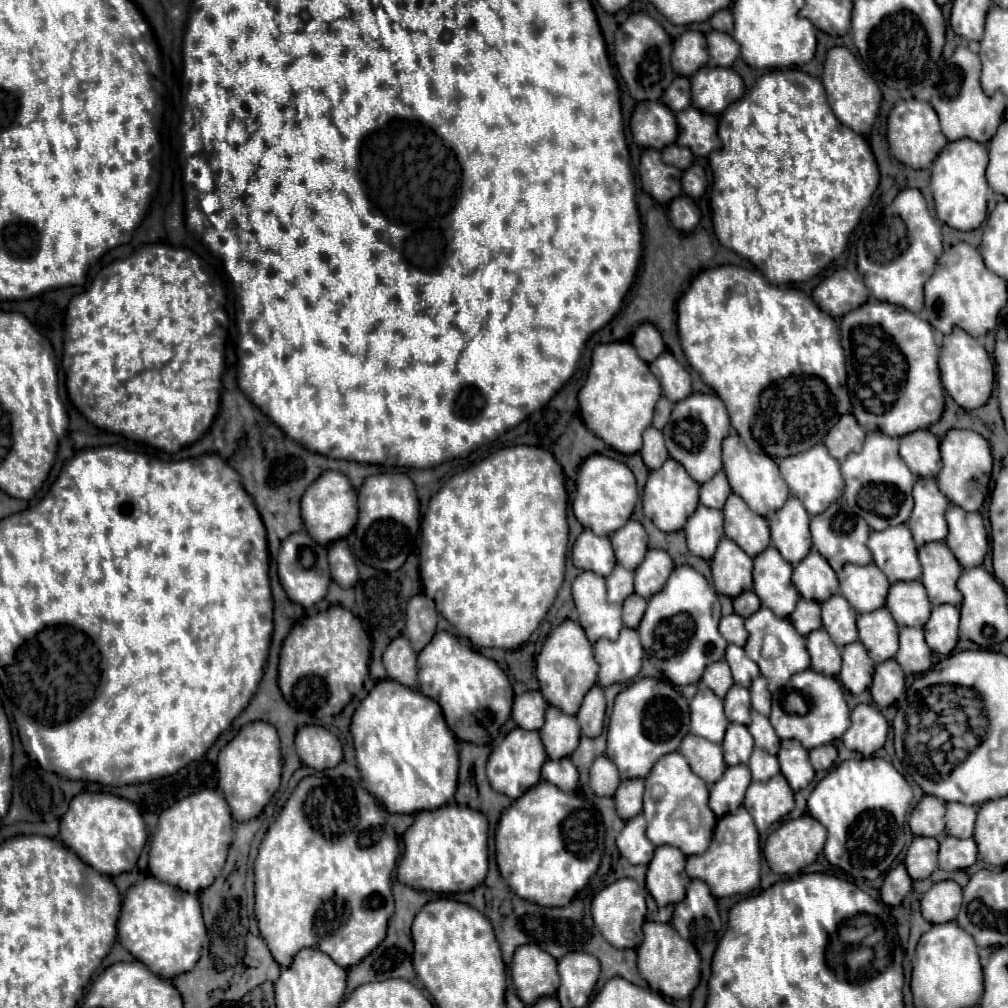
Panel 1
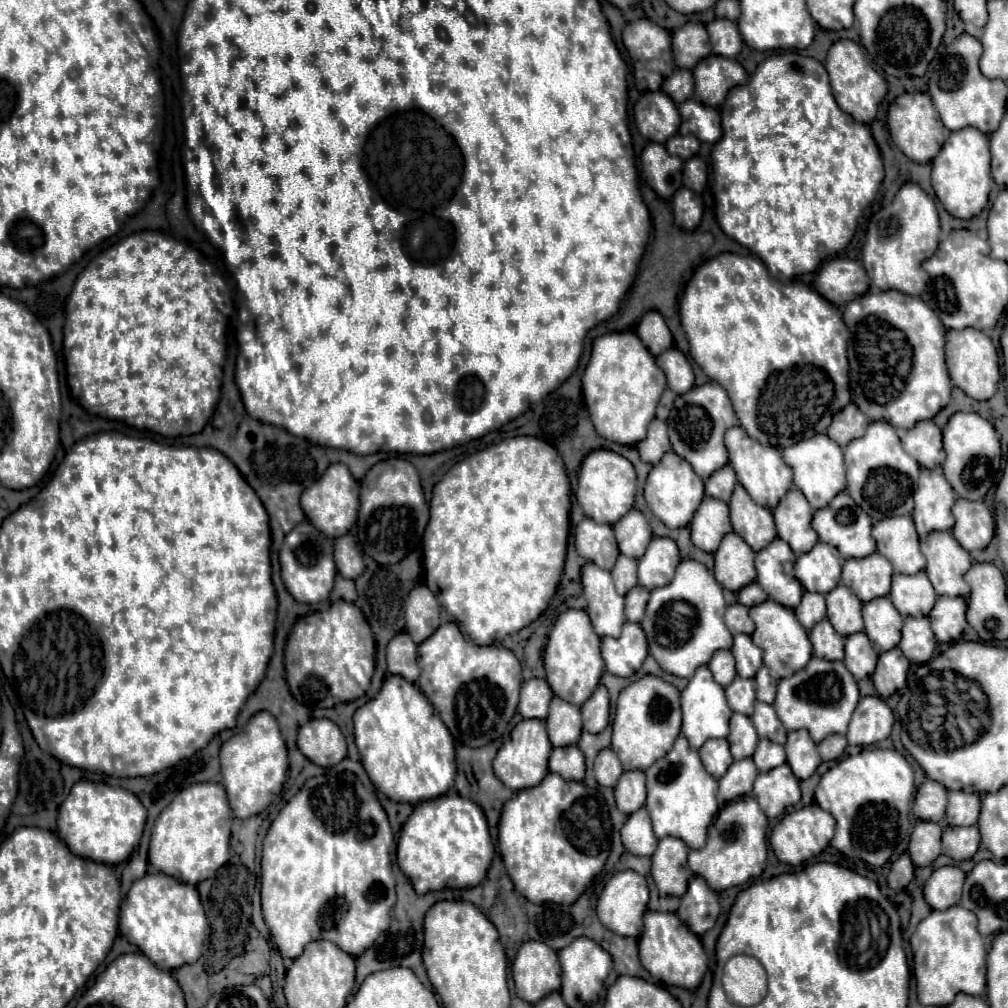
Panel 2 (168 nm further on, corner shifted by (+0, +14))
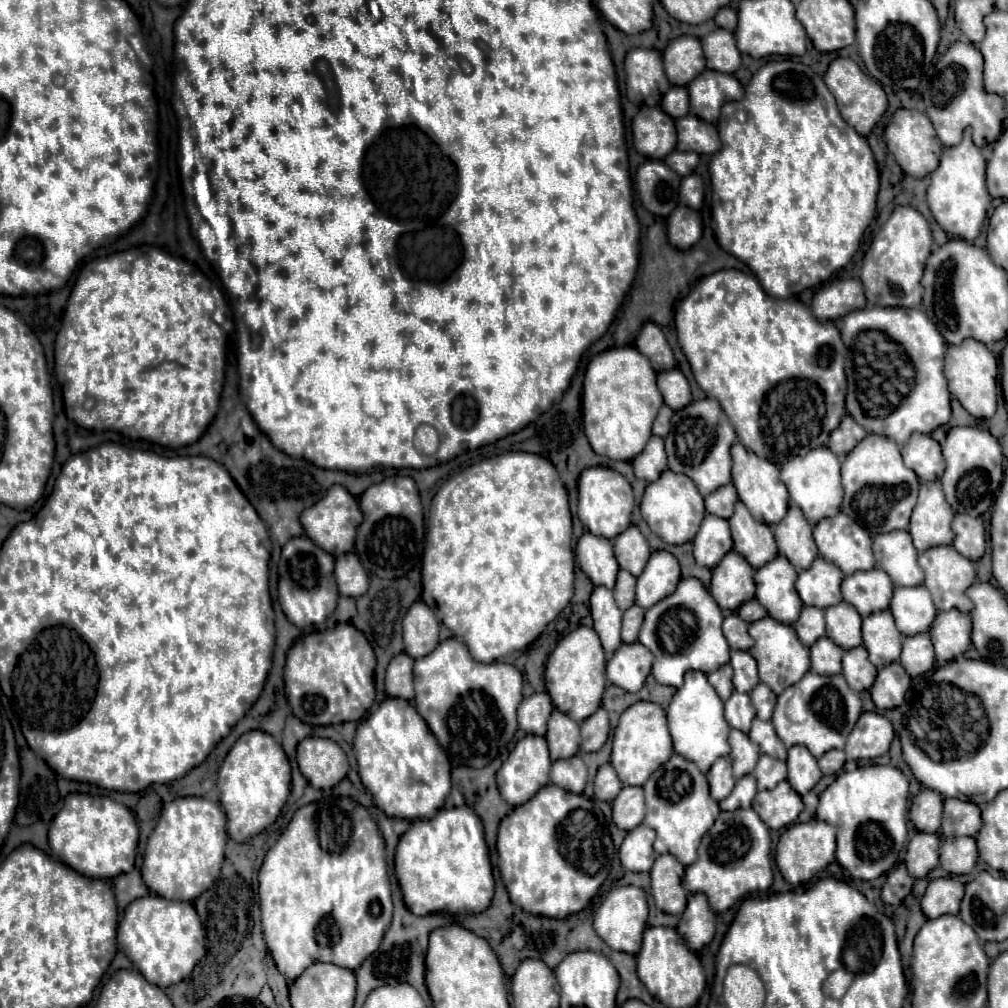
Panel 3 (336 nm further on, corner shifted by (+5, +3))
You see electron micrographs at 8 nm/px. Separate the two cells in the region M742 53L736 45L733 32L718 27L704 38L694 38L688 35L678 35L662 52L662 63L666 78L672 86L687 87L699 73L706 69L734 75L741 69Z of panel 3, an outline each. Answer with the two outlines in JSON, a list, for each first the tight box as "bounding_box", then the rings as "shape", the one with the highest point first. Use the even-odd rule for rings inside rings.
[{"bounding_box":[700,27,742,75],"shape":[[[718,27],[715,31],[700,39],[700,42],[702,43],[703,53],[706,58],[706,69],[731,75],[734,75],[736,71],[741,69],[742,53],[737,48],[733,32],[728,32],[728,30]]]},{"bounding_box":[662,35,706,87],"shape":[[[678,35],[662,52],[666,78],[672,86],[687,87],[699,73],[706,70],[706,58],[700,38]]]}]

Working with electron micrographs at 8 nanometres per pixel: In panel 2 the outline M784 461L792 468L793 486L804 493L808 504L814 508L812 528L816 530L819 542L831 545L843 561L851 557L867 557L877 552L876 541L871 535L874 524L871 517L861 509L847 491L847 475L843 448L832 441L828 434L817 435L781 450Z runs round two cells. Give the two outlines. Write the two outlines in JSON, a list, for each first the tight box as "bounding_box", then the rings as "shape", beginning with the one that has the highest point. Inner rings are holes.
[{"bounding_box":[781,433,847,510],"shape":[[[817,433],[809,439],[797,441],[795,445],[782,449],[781,454],[792,468],[793,486],[804,493],[808,504],[815,510],[827,506],[838,493],[847,490],[843,448],[840,448],[836,441],[832,441],[828,434]]]},{"bounding_box":[811,490,877,561],"shape":[[[847,490],[838,493],[827,506],[814,510],[811,524],[816,530],[819,542],[831,545],[842,561],[851,557],[867,557],[877,552],[876,541],[871,535],[874,522],[864,509],[854,502]]]}]

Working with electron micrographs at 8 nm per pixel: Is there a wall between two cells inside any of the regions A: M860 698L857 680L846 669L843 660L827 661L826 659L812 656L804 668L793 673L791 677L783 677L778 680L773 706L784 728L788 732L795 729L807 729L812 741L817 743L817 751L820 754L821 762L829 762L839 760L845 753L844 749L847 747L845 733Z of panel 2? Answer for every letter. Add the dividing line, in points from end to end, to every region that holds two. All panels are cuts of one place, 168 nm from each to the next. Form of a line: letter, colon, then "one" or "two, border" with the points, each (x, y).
A: two, border (844, 735), (834, 732), (817, 743)

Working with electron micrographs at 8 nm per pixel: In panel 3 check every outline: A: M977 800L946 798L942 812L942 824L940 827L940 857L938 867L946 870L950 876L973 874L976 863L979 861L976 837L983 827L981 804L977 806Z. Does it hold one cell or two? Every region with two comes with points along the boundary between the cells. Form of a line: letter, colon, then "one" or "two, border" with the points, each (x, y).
A: two, border (941, 837), (968, 835), (975, 838)

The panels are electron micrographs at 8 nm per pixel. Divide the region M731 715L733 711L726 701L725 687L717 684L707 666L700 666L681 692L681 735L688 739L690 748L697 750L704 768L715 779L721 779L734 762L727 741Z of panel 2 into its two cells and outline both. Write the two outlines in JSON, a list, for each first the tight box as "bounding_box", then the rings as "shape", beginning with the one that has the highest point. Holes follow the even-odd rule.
[{"bounding_box":[681,666,732,749],"shape":[[[700,666],[681,692],[681,735],[688,739],[690,748],[699,749],[706,740],[727,738],[732,709],[725,697],[725,687],[717,684],[707,666]]]},{"bounding_box":[697,738,734,779],"shape":[[[727,738],[708,739],[697,752],[704,768],[715,779],[721,779],[727,773],[728,766],[734,762]]]}]

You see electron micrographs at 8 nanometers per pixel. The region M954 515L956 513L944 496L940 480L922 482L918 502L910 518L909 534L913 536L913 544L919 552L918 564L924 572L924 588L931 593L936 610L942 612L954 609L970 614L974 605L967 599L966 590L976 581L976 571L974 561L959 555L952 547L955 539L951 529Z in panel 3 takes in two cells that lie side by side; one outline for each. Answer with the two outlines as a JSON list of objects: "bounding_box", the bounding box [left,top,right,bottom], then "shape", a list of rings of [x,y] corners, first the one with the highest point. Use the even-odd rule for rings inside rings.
[{"bounding_box":[909,480,956,553],"shape":[[[940,480],[920,483],[918,502],[913,507],[909,534],[917,552],[923,553],[935,546],[952,545],[955,533],[951,524],[956,513],[947,502]]]},{"bounding_box":[918,545,976,614],"shape":[[[952,545],[928,548],[918,556],[919,567],[924,572],[924,588],[931,593],[936,610],[942,612],[954,609],[970,614],[974,605],[967,599],[966,590],[976,581],[974,561],[959,555]]]}]

